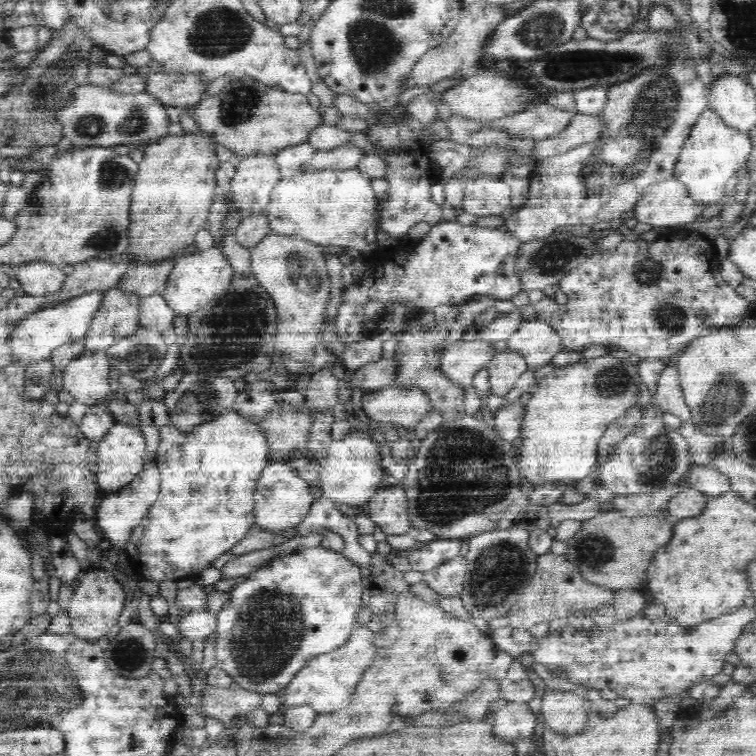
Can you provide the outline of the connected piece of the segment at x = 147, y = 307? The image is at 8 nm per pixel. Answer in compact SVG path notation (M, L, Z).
M162 293L142 297L139 314L139 327L149 328L160 334L173 325L173 319L176 316Z

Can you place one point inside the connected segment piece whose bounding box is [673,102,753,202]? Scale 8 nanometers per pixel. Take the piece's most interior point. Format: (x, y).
(713, 150)

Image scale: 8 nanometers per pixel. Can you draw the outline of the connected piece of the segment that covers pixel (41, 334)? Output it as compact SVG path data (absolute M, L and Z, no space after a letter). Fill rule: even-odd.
M87 289L79 296L71 297L62 303L56 303L55 306L36 312L30 318L26 318L26 321L20 324L20 327L16 328L10 337L12 338L12 345L14 345L15 356L19 360L18 365L26 368L34 361L48 359L50 352L57 347L69 344L74 340L84 339L90 330L90 326L92 326L94 316L98 314L98 310L105 300L105 296L105 289Z

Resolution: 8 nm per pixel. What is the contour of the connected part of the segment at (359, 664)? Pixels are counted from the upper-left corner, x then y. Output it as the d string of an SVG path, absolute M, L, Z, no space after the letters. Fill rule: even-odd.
M355 623L350 636L338 648L310 658L306 666L296 672L294 678L279 691L278 699L288 707L309 704L318 714L332 713L334 710L340 710L349 705L356 685L361 681L364 672L375 661L379 651L379 649L376 650L375 638L376 633L367 625L360 626Z

